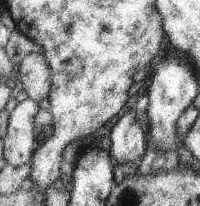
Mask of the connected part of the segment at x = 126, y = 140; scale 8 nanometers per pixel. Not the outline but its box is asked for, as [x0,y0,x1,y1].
[109,109,148,164]

